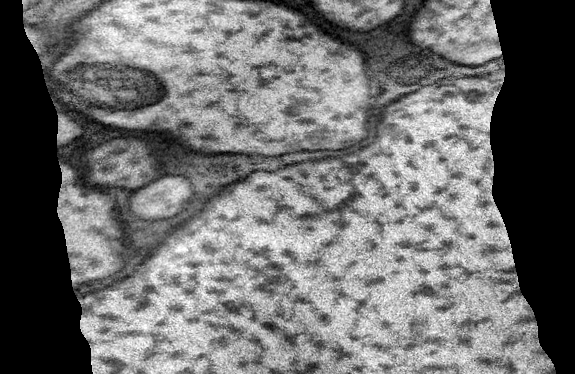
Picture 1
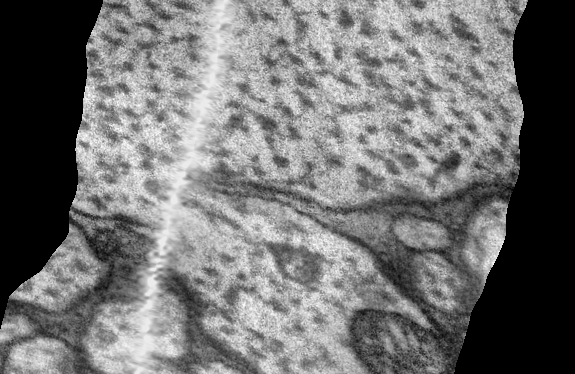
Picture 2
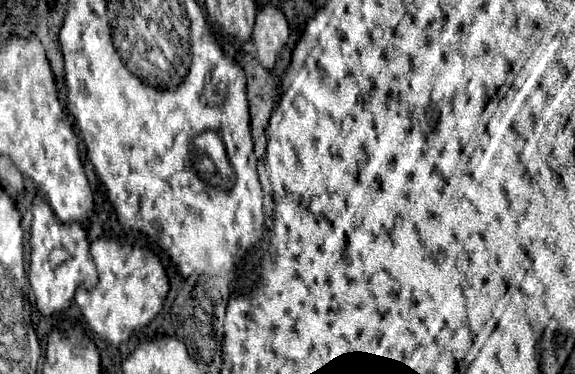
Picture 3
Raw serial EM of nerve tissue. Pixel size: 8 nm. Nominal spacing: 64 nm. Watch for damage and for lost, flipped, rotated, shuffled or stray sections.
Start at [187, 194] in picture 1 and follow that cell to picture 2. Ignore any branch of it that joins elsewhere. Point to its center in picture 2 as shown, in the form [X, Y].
[417, 234]

